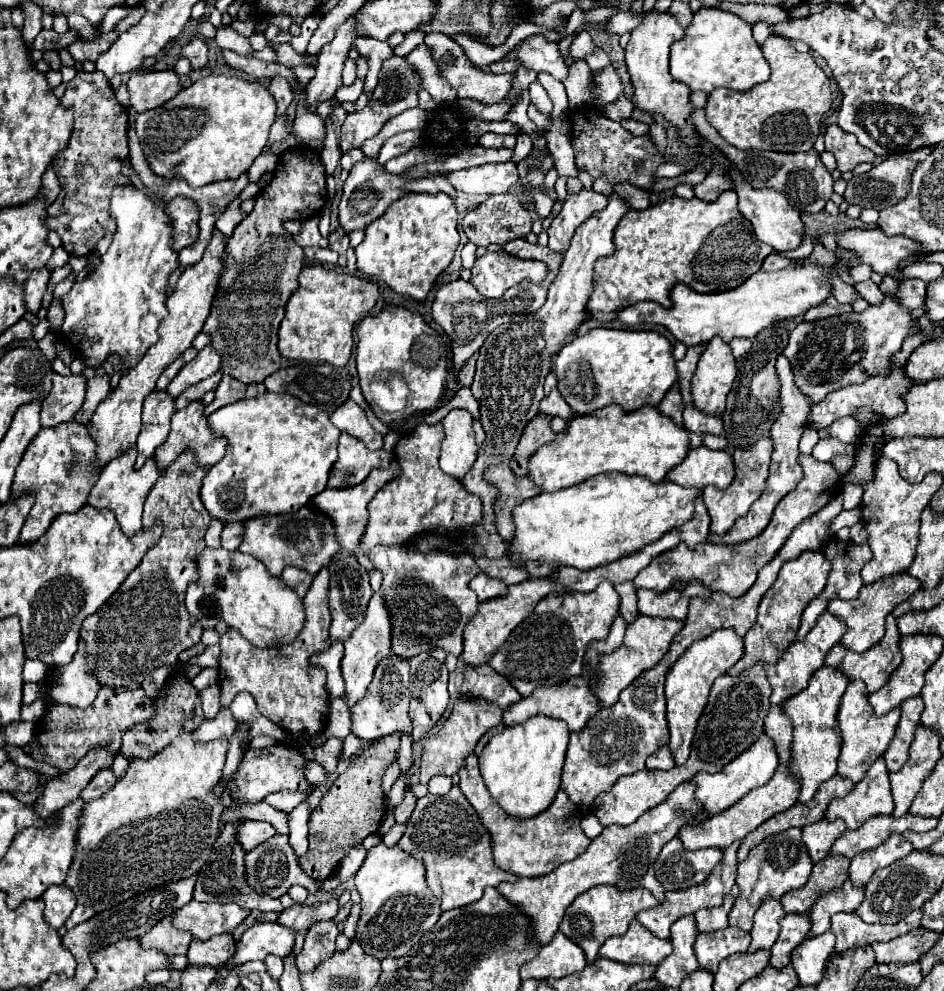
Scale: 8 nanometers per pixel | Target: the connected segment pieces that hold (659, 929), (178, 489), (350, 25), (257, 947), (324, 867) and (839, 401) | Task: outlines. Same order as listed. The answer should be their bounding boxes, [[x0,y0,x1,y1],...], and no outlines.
[[636,842,740,938],[80,450,210,688],[306,16,356,110],[228,922,294,968],[300,732,400,882],[808,334,928,430]]

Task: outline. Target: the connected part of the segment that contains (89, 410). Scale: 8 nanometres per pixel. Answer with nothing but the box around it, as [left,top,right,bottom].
[76,374,110,424]

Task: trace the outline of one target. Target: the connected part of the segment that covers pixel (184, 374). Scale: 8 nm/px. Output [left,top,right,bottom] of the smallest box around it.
[168,344,222,398]

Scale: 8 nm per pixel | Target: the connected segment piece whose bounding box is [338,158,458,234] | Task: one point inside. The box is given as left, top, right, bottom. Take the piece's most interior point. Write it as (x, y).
(369, 189)

